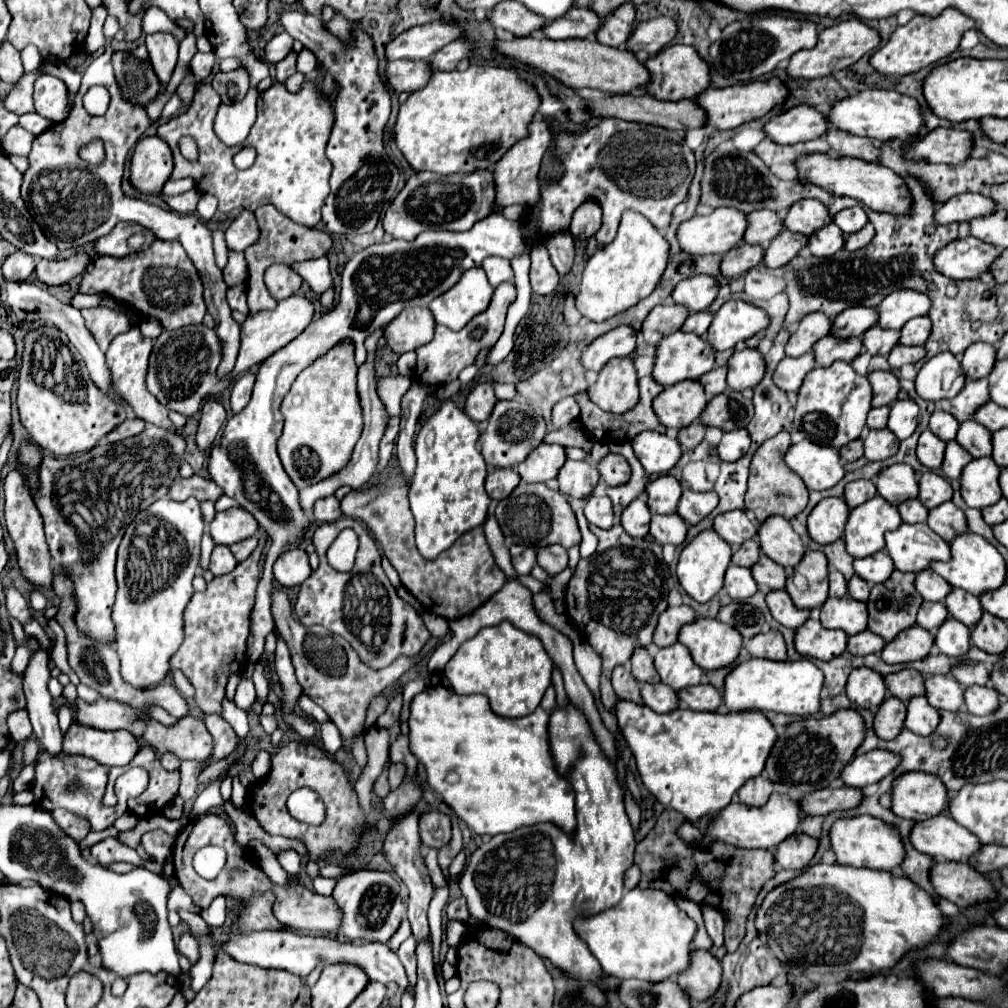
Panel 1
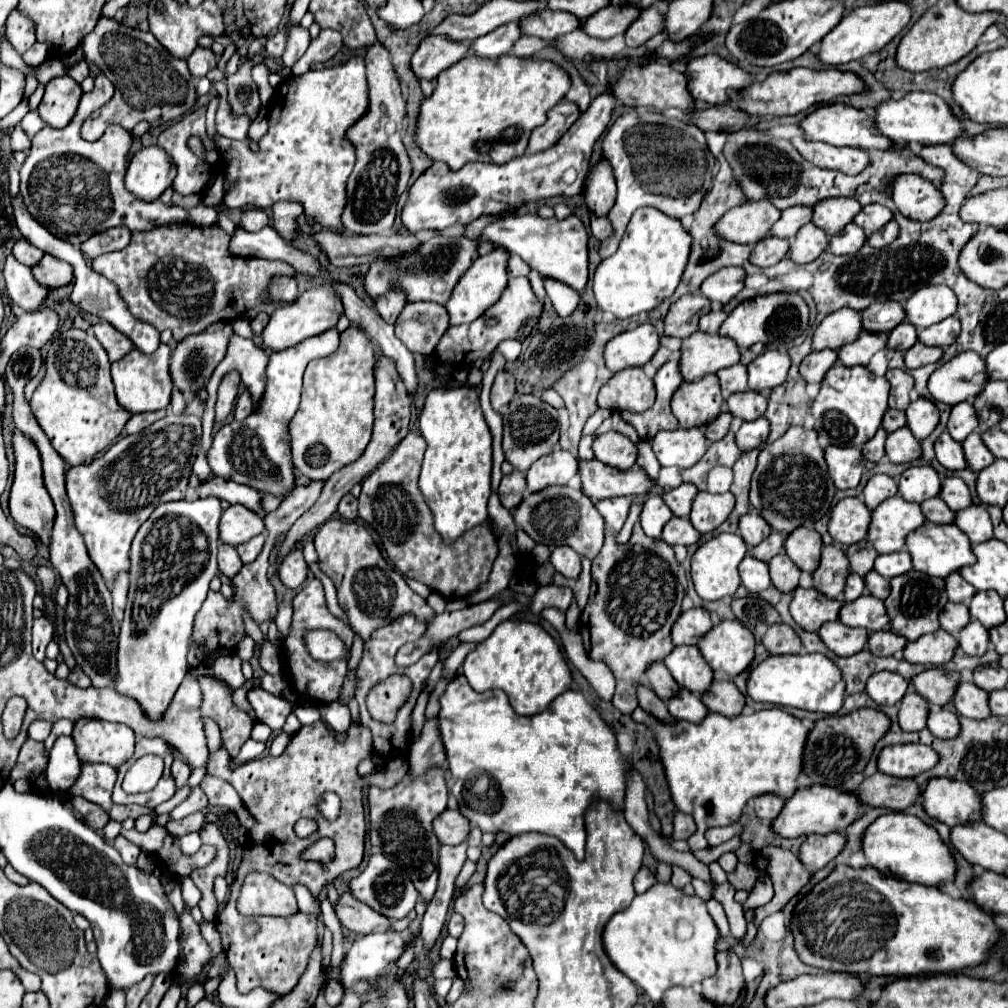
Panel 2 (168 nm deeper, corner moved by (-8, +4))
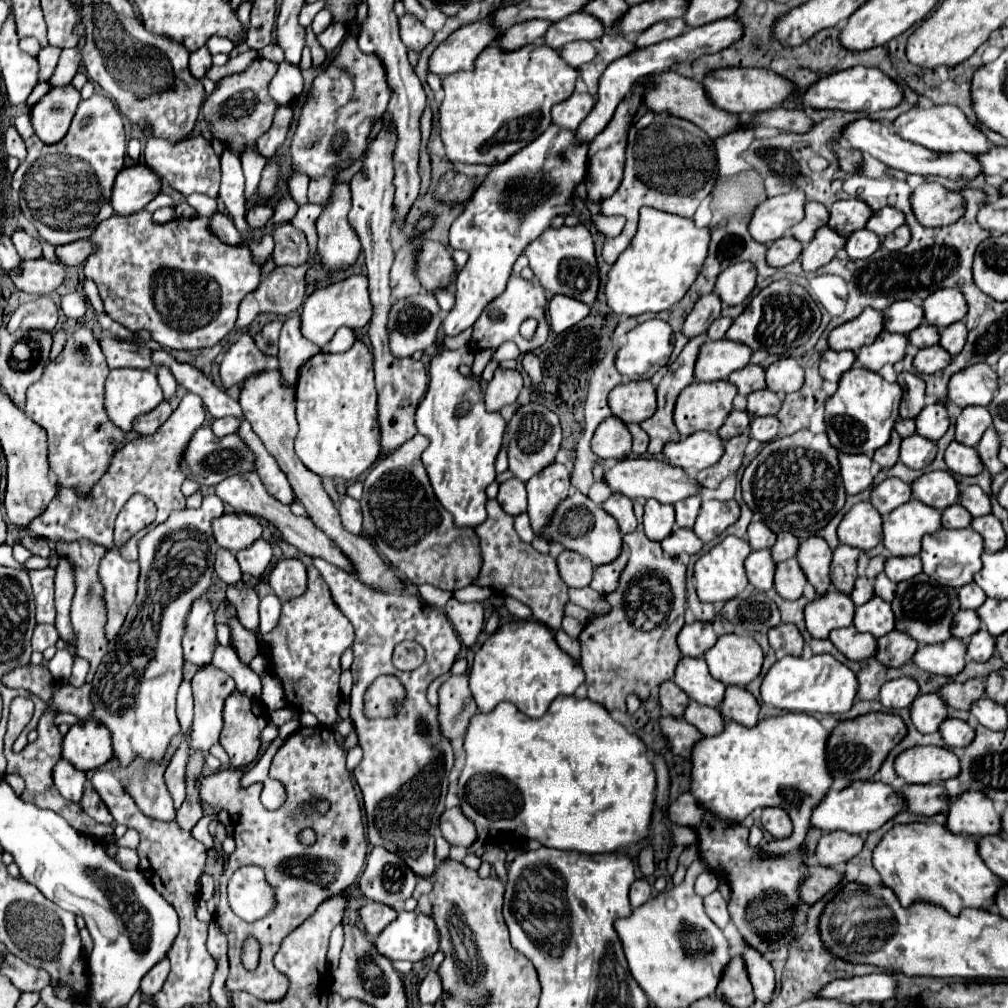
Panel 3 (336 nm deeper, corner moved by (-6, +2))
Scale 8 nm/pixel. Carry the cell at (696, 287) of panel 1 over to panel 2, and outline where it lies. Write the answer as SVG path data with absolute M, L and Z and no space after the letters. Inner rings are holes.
M724 267L708 277L700 285L700 293L710 301L718 301L726 305L732 297L736 297L744 287L744 269L740 267Z

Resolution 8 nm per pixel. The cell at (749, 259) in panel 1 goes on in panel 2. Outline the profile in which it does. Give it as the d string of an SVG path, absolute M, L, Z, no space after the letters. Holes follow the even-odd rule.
M766 235L764 239L760 239L750 253L750 263L756 267L770 267L776 265L786 253L788 253L788 241L780 239L780 237L772 237Z

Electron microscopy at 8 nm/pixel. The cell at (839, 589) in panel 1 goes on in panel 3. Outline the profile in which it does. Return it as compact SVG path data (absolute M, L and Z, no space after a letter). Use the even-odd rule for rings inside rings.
M858 577L856 585L854 585L854 591L852 591L850 597L852 597L852 601L854 601L856 607L860 607L866 601L870 601L874 597L874 585L872 585L872 581L866 579L866 577Z

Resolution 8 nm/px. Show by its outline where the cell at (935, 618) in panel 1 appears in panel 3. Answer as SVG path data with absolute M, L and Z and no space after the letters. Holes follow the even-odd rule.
M960 611L960 613L954 617L952 635L958 637L958 639L970 639L980 627L982 627L982 623L978 621L976 611Z

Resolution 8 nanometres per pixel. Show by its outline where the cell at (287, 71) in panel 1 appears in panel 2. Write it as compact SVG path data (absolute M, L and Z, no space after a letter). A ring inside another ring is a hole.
M300 25L292 27L290 29L290 37L288 37L288 45L286 45L286 51L282 55L282 61L286 67L292 67L308 49L310 45L310 37L308 37L308 31L302 29Z

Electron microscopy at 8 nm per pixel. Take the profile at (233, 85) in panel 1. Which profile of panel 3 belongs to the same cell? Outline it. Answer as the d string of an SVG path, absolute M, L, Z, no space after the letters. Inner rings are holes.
M256 59L244 73L224 77L218 83L216 91L206 97L206 103L202 103L202 113L210 125L212 137L216 137L222 143L228 143L228 149L234 155L240 155L244 147L254 147L256 139L270 129L278 103L270 97L268 83L276 75L276 71L276 63L268 59Z

